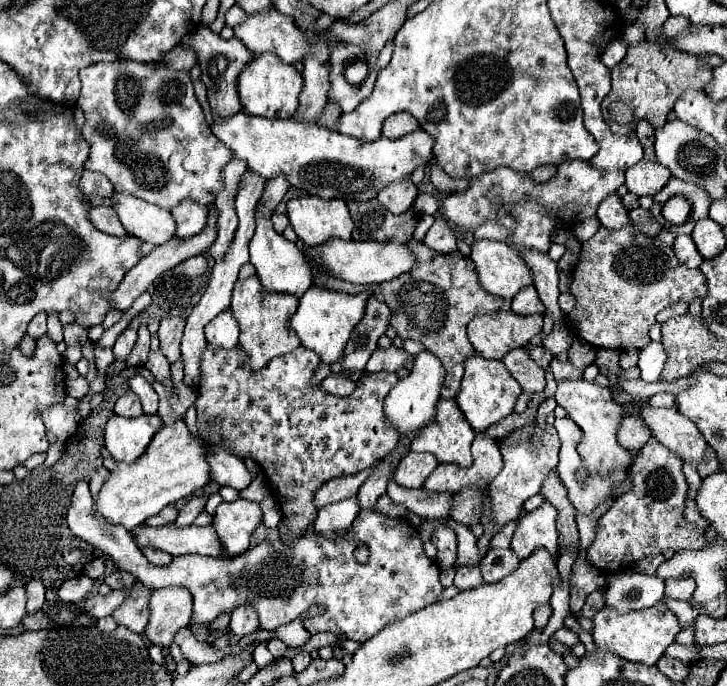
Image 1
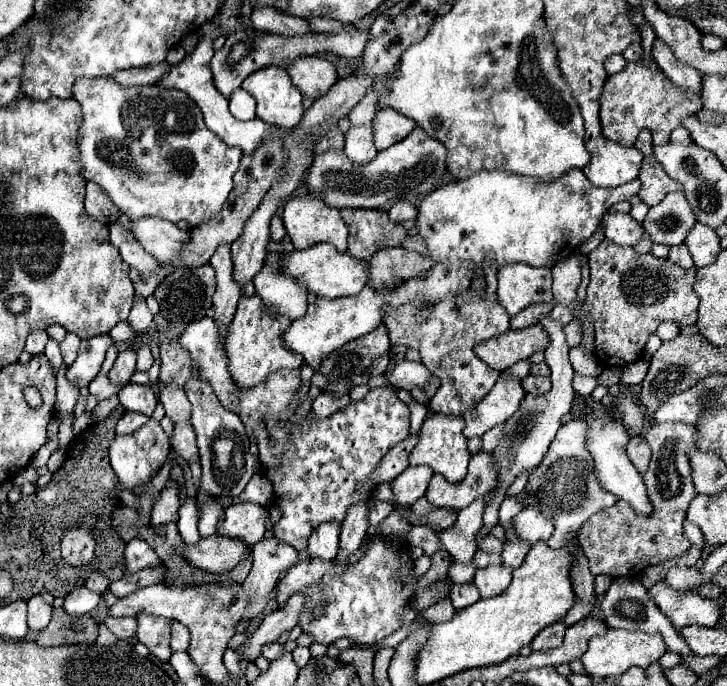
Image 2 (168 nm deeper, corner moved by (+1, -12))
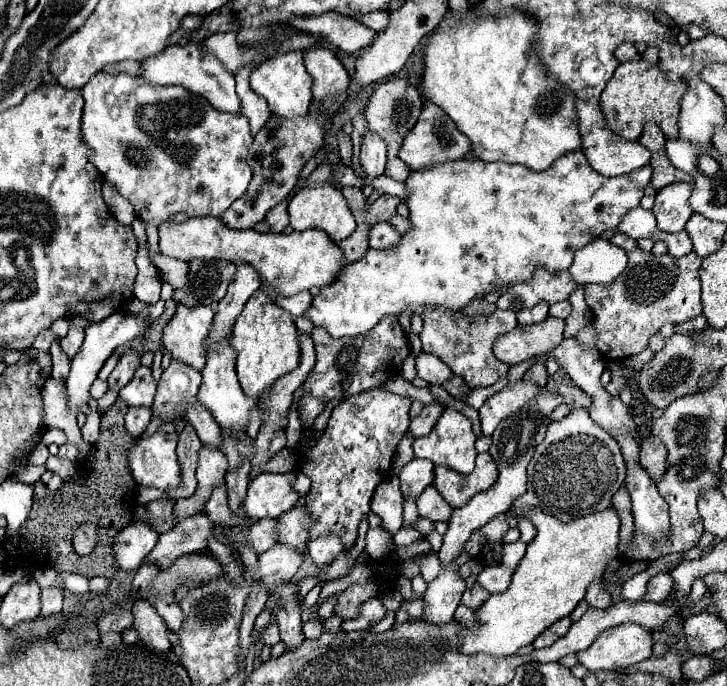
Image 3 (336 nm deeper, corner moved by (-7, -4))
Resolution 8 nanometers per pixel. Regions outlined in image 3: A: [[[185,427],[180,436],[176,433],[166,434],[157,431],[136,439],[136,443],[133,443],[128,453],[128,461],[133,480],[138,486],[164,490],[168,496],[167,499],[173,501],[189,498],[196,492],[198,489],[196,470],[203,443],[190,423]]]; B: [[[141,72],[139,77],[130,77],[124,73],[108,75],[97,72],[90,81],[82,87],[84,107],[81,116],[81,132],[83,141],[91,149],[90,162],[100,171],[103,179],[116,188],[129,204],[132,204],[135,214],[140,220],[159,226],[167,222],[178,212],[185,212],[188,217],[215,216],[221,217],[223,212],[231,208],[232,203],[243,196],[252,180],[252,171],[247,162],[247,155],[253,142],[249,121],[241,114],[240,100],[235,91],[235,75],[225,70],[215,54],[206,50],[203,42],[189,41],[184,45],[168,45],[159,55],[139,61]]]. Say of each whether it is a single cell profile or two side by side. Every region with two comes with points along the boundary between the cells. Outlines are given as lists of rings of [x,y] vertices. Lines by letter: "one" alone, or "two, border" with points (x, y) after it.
A: two, border (179, 436), (176, 442), (176, 456), (180, 466), (180, 482), (175, 487), (166, 491)
B: two, border (138, 77), (154, 88), (158, 85), (185, 87), (201, 95), (221, 111), (240, 113)

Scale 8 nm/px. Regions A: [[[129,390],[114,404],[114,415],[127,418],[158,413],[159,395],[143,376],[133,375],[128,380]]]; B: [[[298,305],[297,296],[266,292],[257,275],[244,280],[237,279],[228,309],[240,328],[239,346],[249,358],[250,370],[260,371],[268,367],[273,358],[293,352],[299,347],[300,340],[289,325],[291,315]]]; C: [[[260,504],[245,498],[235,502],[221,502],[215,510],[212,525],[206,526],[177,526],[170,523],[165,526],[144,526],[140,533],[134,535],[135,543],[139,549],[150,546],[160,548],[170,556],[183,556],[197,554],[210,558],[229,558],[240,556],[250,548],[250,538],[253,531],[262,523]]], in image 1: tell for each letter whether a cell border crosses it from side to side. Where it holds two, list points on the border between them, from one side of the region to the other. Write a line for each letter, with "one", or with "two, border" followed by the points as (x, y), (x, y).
A: two, border (129, 389), (138, 397), (144, 413)
B: one
C: two, border (212, 524), (222, 547), (230, 556)

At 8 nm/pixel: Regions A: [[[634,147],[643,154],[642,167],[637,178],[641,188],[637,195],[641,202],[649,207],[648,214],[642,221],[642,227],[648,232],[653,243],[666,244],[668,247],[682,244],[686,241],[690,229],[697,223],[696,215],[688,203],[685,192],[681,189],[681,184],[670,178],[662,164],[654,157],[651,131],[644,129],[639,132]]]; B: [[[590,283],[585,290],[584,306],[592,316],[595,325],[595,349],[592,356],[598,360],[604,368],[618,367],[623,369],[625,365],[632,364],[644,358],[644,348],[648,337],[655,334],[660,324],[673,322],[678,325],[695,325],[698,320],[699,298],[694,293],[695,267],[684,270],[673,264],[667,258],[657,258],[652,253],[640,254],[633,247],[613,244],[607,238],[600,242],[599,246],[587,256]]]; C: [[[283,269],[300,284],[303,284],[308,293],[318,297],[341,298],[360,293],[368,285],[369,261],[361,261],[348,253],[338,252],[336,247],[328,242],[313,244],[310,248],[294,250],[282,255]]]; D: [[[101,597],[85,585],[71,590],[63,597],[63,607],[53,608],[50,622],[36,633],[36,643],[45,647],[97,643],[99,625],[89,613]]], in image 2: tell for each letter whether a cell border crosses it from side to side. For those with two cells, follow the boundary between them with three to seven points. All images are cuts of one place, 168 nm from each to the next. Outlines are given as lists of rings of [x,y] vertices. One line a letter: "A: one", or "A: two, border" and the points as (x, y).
A: two, border (680, 189), (668, 193), (658, 203), (649, 207)
B: one
C: one
D: two, border (63, 606), (63, 609), (71, 614), (88, 614)

